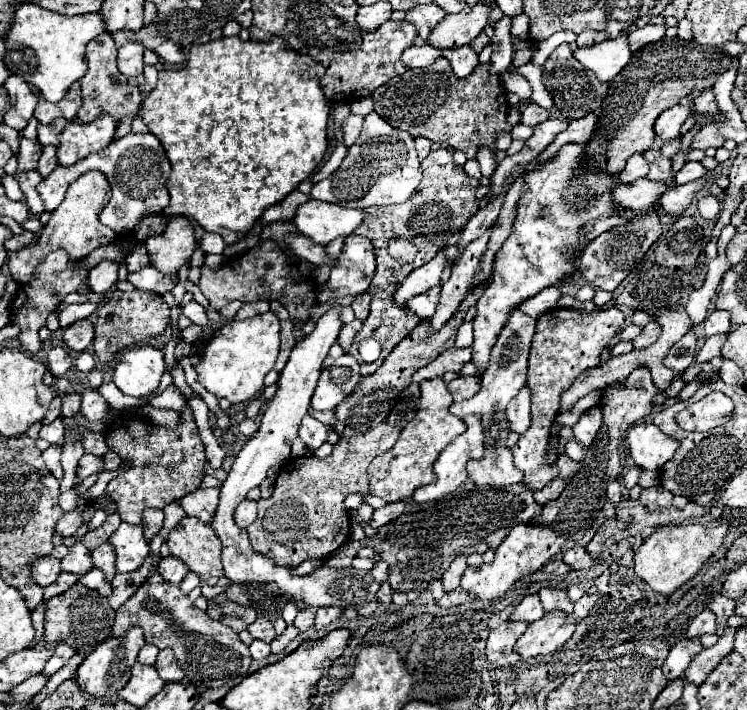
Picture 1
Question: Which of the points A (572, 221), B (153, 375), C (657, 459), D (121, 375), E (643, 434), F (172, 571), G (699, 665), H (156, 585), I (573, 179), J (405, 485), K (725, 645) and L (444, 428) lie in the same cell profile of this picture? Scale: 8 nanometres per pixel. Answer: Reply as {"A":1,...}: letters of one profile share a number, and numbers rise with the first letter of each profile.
{"A":1,"B":2,"C":3,"D":2,"E":3,"F":4,"G":5,"H":6,"I":1,"J":7,"K":5,"L":7}

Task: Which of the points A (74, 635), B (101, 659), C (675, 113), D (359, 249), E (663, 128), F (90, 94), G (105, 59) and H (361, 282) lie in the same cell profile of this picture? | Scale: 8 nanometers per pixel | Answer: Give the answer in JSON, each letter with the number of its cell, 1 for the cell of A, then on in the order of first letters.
{"A":1,"B":2,"C":3,"D":4,"E":3,"F":5,"G":5,"H":4}

